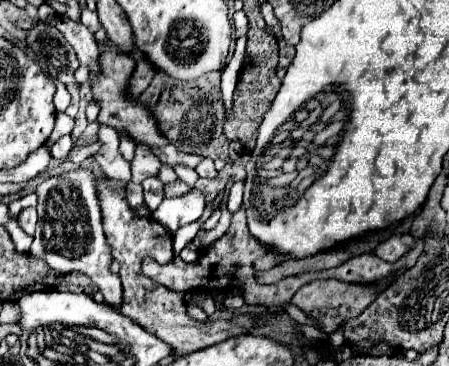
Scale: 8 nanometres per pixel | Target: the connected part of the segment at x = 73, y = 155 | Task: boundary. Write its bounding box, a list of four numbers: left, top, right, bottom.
[66,141,102,164]

